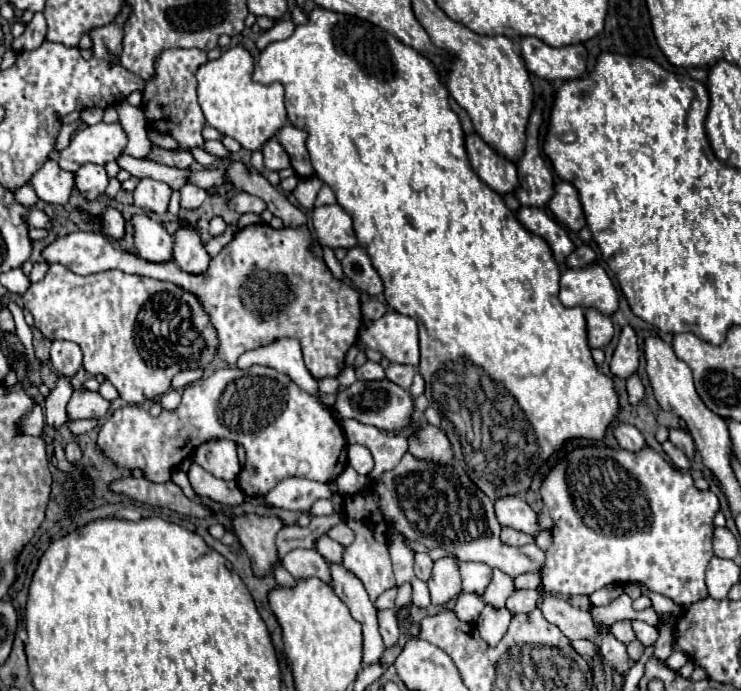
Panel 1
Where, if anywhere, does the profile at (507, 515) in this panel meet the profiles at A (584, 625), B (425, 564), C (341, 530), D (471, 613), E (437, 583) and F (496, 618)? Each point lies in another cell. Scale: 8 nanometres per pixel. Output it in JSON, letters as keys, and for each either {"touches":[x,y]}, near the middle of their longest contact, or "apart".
{"A":"apart","B":"apart","C":"apart","D":"apart","E":"apart","F":"apart"}

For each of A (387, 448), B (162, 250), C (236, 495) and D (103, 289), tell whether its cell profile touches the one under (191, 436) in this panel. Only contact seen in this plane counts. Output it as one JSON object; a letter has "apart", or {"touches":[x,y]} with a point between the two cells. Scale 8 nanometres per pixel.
{"A":{"touches":[344,432]},"B":"apart","C":{"touches":[241,489]},"D":{"touches":[135,404]}}

